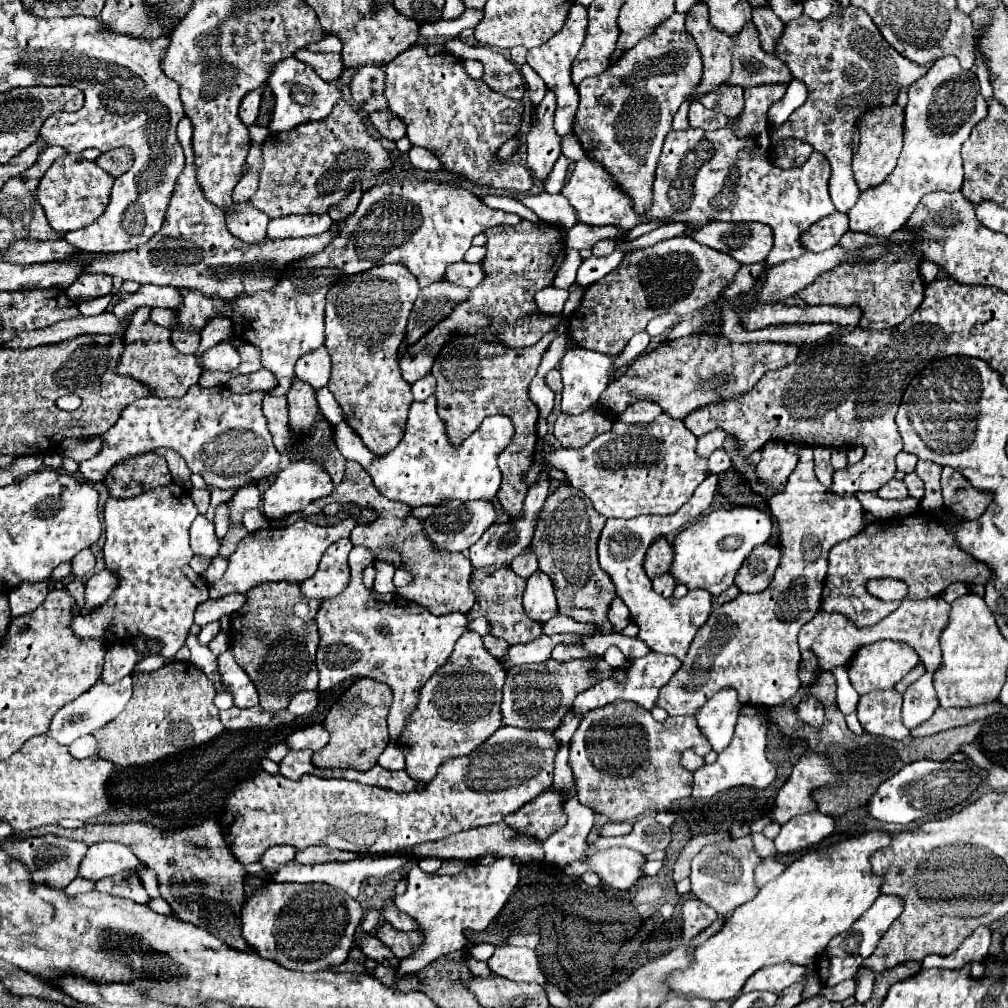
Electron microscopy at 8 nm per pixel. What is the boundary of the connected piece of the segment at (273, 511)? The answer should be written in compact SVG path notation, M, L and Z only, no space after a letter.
M300 461L300 463L290 463L286 469L282 469L276 475L276 481L272 487L264 493L262 499L262 511L268 519L284 519L296 511L302 511L308 507L314 499L328 497L330 491L334 489L334 483L326 471L320 471L320 465L314 461Z

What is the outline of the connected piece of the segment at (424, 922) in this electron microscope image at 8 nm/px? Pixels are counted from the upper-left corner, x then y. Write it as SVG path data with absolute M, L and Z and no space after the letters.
M496 859L490 865L470 865L458 875L428 875L420 871L416 865L408 873L406 893L396 897L396 907L410 915L418 923L418 933L422 935L422 945L414 949L408 959L400 959L398 963L397 982L403 975L416 973L424 969L438 957L460 951L466 947L464 931L484 931L488 923L500 913L510 893L518 885L520 869L512 863L512 859Z

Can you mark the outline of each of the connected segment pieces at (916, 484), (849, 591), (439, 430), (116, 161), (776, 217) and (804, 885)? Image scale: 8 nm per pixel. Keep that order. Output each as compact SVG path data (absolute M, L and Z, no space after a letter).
M908 473L904 477L904 483L906 483L906 487L908 487L908 491L910 491L912 497L916 497L916 499L924 497L924 481L916 473Z
M922 517L912 523L874 521L856 537L832 547L820 611L840 611L856 623L856 627L872 627L880 623L896 607L900 607L900 601L884 603L872 599L866 591L866 583L874 577L900 579L908 585L906 599L926 599L938 597L944 587L958 581L968 585L984 585L992 579L992 569L960 549L954 533L946 529L938 517Z
M428 397L426 401L420 403L414 401L410 405L406 433L402 441L398 443L396 449L392 449L388 455L380 457L378 461L372 459L368 447L344 421L340 421L334 427L334 441L346 459L358 461L368 469L368 473L372 467L370 477L376 489L384 497L404 501L410 507L420 507L420 505L436 505L438 501L446 501L446 499L494 501L496 491L500 491L500 483L502 483L502 471L496 465L496 455L504 451L504 447L510 443L512 433L514 433L512 421L504 415L496 415L496 417L486 417L484 425L478 427L472 433L472 437L468 437L462 445L452 445L448 443L444 421L436 413L436 399Z
M118 147L118 149L112 149L112 151L102 153L102 155L96 159L96 163L98 163L104 171L108 171L110 175L120 177L120 175L124 175L124 173L132 167L134 155L132 155L132 149L128 149L128 147Z
M768 83L760 87L748 87L744 89L744 111L740 113L740 119L736 123L726 123L726 127L716 131L700 131L696 127L688 127L686 131L670 131L666 135L662 155L658 159L656 169L656 181L654 181L654 203L650 211L646 213L646 219L670 219L674 223L684 221L688 223L686 235L696 231L698 227L704 227L712 221L760 221L772 227L774 241L765 268L760 275L757 284L764 283L770 267L796 259L802 253L806 253L800 237L802 233L816 223L818 219L834 213L834 205L828 197L828 179L830 179L830 167L824 155L814 151L808 157L808 163L792 169L780 169L770 161L770 123L768 123L768 109L782 99L786 93L784 83Z
M872 829L854 839L842 839L828 849L808 851L806 855L796 859L790 867L786 867L786 871L780 877L766 883L754 899L740 905L730 915L730 919L726 919L726 923L716 935L712 935L706 943L698 945L694 951L696 963L684 971L674 971L666 979L668 987L674 993L684 997L702 997L710 1001L734 999L742 989L742 985L746 983L746 979L760 967L776 965L776 963L796 963L796 965L816 963L816 959L820 957L820 951L824 951L830 939L848 931L848 927L852 927L852 923L880 895L880 883L884 879L880 879L880 875L872 875L870 857L878 849L888 847L890 837L892 835L882 829Z

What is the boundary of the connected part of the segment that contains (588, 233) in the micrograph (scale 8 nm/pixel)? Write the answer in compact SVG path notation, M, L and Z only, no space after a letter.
M574 225L566 231L566 247L570 249L592 249L592 245L600 239L620 239L622 233L616 227L596 227L596 225Z

